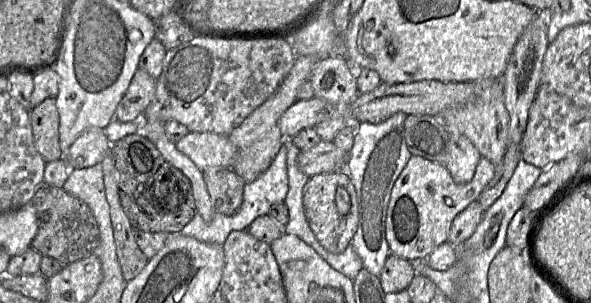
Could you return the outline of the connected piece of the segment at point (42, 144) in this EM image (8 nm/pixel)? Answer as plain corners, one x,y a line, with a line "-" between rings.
47,98
29,111
37,151
46,163
63,158
59,144
59,112
56,98

